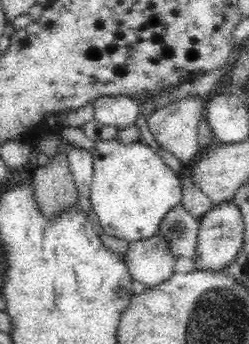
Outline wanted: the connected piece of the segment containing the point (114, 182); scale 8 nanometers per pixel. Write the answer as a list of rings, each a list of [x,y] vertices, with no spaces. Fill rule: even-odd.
[[[65,127],[59,131],[59,134],[67,143],[73,147],[87,150],[93,157],[94,175],[90,185],[90,202],[92,210],[97,215],[98,225],[102,233],[120,237],[129,242],[136,239],[145,240],[154,235],[162,215],[182,200],[180,178],[171,169],[168,169],[165,161],[160,157],[160,153],[147,142],[140,139],[123,142],[123,140],[115,137],[109,140],[94,141],[85,136],[79,127]]]

